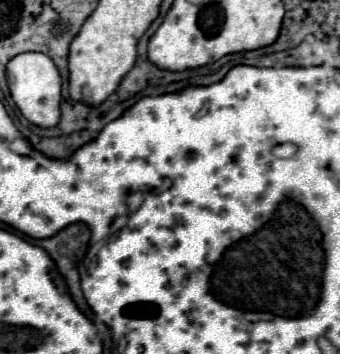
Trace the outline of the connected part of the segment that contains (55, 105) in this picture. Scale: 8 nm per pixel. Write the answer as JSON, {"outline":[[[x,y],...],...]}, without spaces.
{"outline":[[[21,53],[17,57],[13,57],[13,61],[9,61],[7,65],[7,83],[9,83],[9,91],[11,97],[15,101],[15,105],[19,107],[21,115],[43,129],[51,129],[59,123],[61,119],[61,75],[55,67],[55,63],[51,61],[51,57],[45,57],[43,53]]]}

